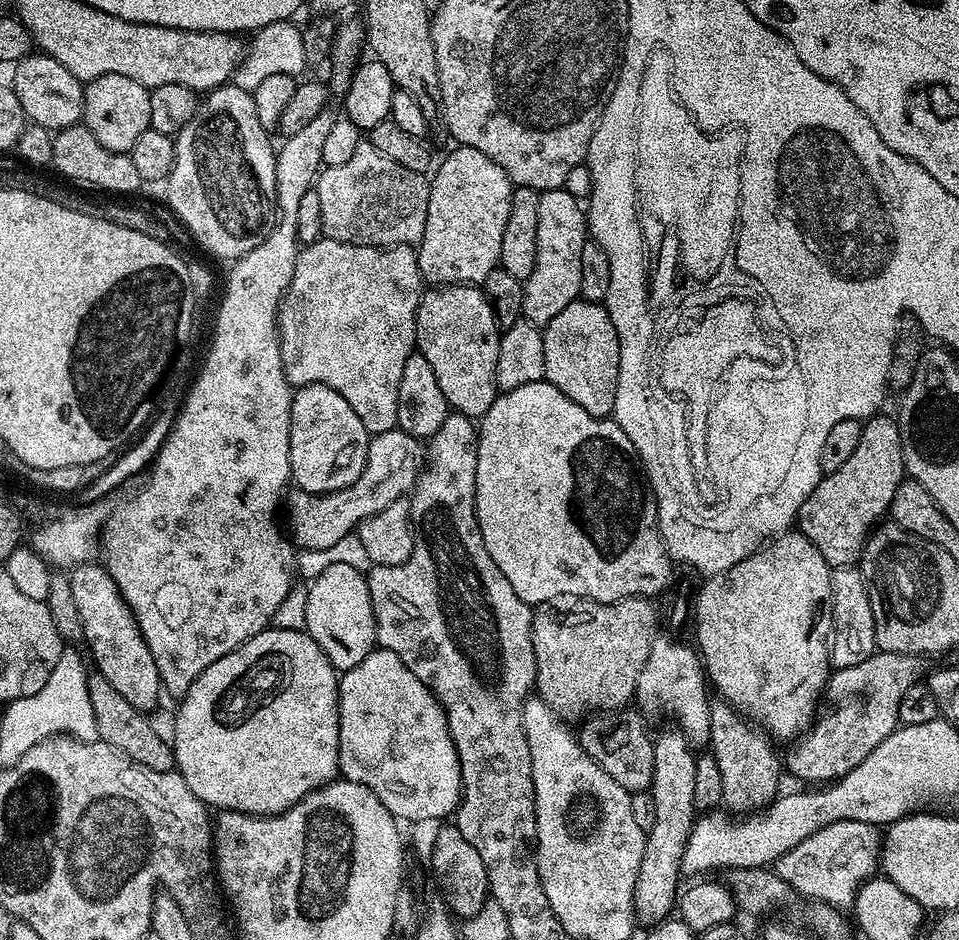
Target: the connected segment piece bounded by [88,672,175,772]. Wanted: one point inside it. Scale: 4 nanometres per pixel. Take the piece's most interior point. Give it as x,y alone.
126,728

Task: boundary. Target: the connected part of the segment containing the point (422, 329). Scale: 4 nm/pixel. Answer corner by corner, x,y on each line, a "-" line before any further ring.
445,284
429,287
421,295
416,311
416,348
434,369
434,379
452,412
482,418
490,410
498,395
496,367
501,335
490,302
479,287

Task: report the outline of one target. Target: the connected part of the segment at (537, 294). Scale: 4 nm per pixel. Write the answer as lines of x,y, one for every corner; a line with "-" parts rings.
563,188
540,193
538,202
538,258
530,278
523,281
523,319
543,326
580,296
582,286
582,246
589,239
588,222
581,201

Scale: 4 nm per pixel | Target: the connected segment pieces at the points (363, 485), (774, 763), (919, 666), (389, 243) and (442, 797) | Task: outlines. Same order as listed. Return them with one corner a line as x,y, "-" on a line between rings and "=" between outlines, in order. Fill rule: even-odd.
394,427
389,432
377,432
368,441
368,457
358,479
347,488
338,488
322,496
293,491
288,516
292,519
290,536
300,548
334,546
341,538
353,535
360,523
390,506
390,502
403,500
416,487
422,471
422,444
417,437
=
717,699
710,710
708,744
722,776
722,804
732,814
756,814
776,799
780,788
782,760
776,757
773,743
763,731
746,722
727,700
=
877,651
870,658
866,658
866,662
858,662
858,666
835,669
829,675
822,693
823,703
819,705
818,715
811,721
807,731
789,747
793,748
788,752
788,760
786,756
787,771
789,768
800,780
832,782
854,770
854,766
858,766
858,762
862,762
862,758
866,758
866,754
870,754
870,750
874,750
878,742
882,742
898,727
898,702
902,702
902,694
906,694
910,686
921,683
926,672
924,662
924,656
=
361,142
349,161
342,166
328,166
316,177
314,191
318,198
320,227
329,240
357,244
367,248
394,248
419,245
426,230
426,206
430,184
421,173
406,170
398,162
390,162
386,154
374,150
374,146
=
377,647
366,658
362,658
362,662
358,662
358,666
347,669
339,677
340,681
340,697
338,698
338,718
340,719
340,729
338,730
338,742
340,743
340,767
339,775
345,780
352,780
356,784
366,786
377,798
382,802
382,806
386,806
386,810
390,810
390,814
395,816
397,821
404,820
436,820
443,821
445,818
451,817
456,811
456,805
460,803
460,763
456,754
456,747
452,741
452,735
448,729
446,722
446,714
444,707
436,700
436,696
421,680
416,677
412,671
406,666
406,662
402,662
402,658
398,658
398,654
394,654
390,650

